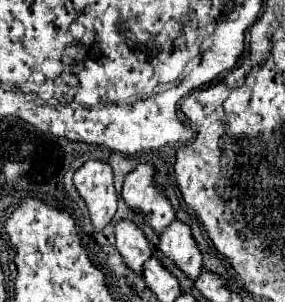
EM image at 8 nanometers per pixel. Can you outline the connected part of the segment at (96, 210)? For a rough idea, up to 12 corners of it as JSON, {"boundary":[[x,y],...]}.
{"boundary":[[89,160],[73,182],[95,230],[117,210],[111,166]]}

